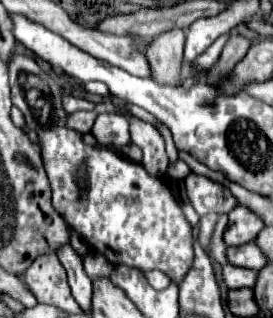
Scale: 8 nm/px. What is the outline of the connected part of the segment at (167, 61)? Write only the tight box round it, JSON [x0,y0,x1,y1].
[146,29,186,85]

